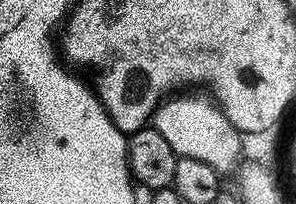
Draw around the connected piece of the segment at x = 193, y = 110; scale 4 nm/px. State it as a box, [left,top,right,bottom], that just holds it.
[152,92,243,176]

